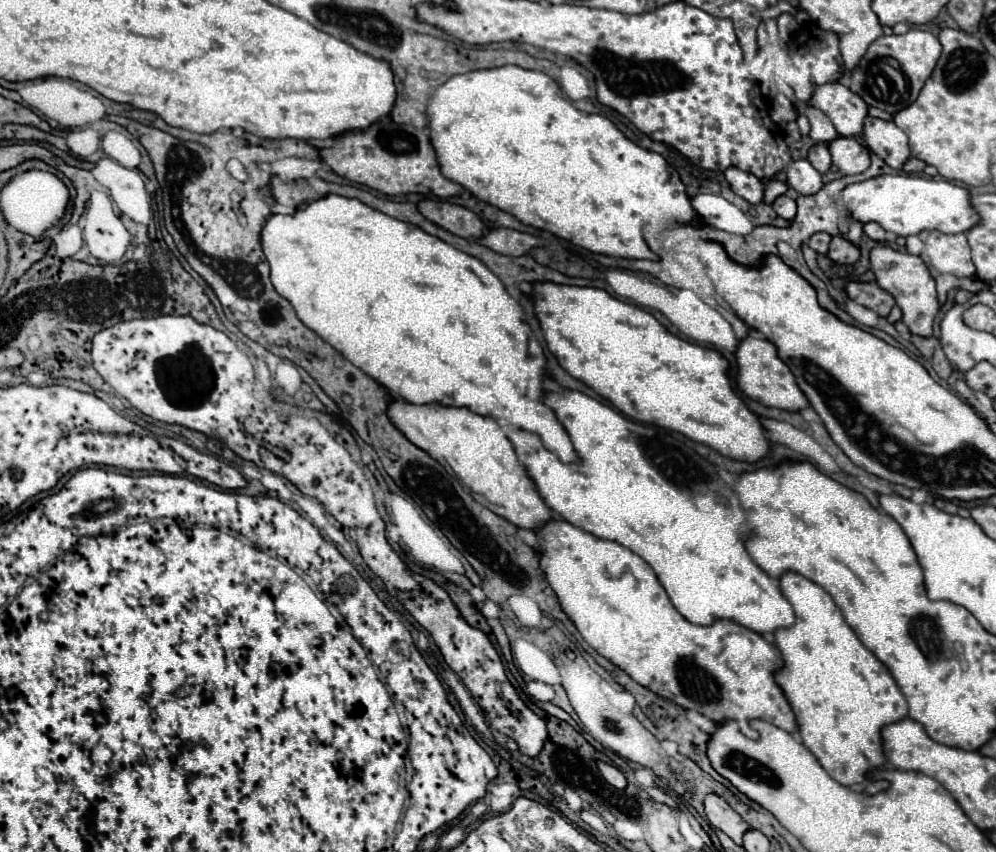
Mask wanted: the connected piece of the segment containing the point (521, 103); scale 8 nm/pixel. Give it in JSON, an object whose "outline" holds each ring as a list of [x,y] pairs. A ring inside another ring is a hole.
{"outline":[[[504,65],[504,67],[480,69],[480,71],[470,71],[464,75],[454,75],[446,83],[442,83],[440,87],[434,89],[434,93],[430,95],[428,107],[426,107],[426,117],[428,117],[428,129],[430,129],[430,143],[434,145],[434,153],[438,157],[438,165],[440,165],[444,177],[462,185],[478,199],[514,215],[524,225],[532,225],[536,229],[546,229],[588,251],[612,255],[612,257],[624,257],[624,259],[656,259],[656,255],[650,251],[650,247],[646,245],[646,241],[642,237],[642,225],[646,221],[676,219],[680,223],[698,223],[698,217],[696,217],[694,209],[690,207],[690,197],[686,195],[686,189],[684,189],[678,173],[666,163],[666,159],[662,155],[642,149],[636,143],[632,143],[630,139],[626,139],[614,127],[614,123],[610,119],[606,119],[602,115],[586,115],[586,113],[578,111],[568,99],[564,99],[558,83],[552,77],[548,77],[546,73],[522,69],[518,65]]]}

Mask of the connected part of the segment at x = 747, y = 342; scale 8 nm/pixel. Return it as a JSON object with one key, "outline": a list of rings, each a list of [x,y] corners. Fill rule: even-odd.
{"outline":[[[754,337],[742,339],[738,349],[736,349],[736,363],[738,363],[736,385],[750,399],[760,401],[762,405],[778,407],[778,409],[786,409],[786,411],[800,411],[800,409],[808,407],[808,399],[798,389],[792,371],[788,369],[786,363],[780,361],[780,357],[776,353],[776,347],[770,341],[754,339]]]}

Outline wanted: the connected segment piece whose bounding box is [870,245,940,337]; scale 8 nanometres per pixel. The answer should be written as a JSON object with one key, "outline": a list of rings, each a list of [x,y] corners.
{"outline":[[[876,245],[870,251],[870,265],[876,275],[878,285],[886,289],[896,299],[896,305],[902,309],[904,313],[902,321],[910,329],[910,333],[920,335],[920,337],[932,337],[932,323],[940,305],[936,299],[934,279],[930,277],[924,261],[910,253],[898,253],[888,245]]]}

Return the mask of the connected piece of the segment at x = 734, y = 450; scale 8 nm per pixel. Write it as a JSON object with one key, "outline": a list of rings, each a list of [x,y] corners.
{"outline":[[[542,281],[532,283],[530,297],[534,301],[534,311],[540,321],[546,345],[560,367],[566,369],[574,379],[592,387],[626,417],[678,431],[692,441],[710,445],[732,459],[746,459],[754,463],[768,453],[770,441],[762,433],[760,419],[732,391],[730,379],[726,375],[728,361],[718,351],[672,335],[654,319],[654,315],[612,297],[604,289]]]}

